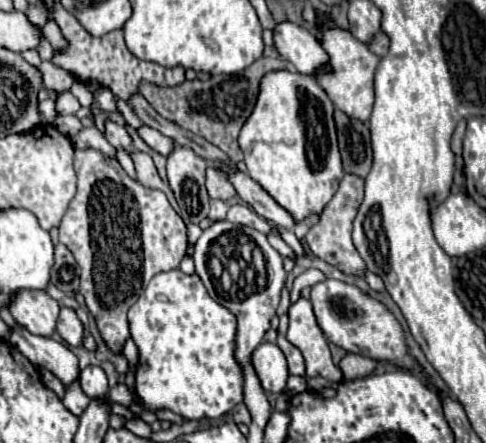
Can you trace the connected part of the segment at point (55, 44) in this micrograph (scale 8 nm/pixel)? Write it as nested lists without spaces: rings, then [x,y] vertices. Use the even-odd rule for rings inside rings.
[[[48,18],[48,22],[46,22],[46,26],[44,26],[44,36],[48,38],[48,42],[52,44],[52,48],[56,48],[56,50],[66,44],[66,40],[62,38],[58,26],[54,26],[54,22],[50,22],[50,18]]]

